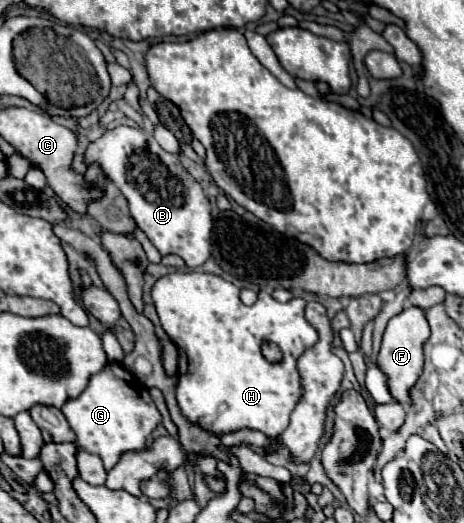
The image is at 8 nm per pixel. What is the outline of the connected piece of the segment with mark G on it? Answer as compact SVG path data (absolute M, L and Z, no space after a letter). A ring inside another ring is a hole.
M109 361L99 373L95 373L89 379L87 389L77 399L69 399L61 411L77 433L77 445L99 455L107 471L115 467L123 451L145 449L147 437L161 423L161 413L157 411L147 387L141 387L141 383L115 361Z

